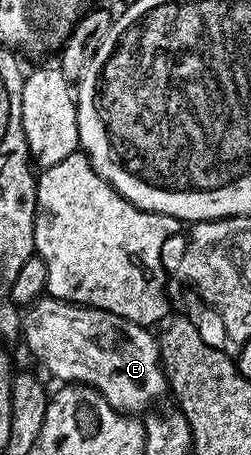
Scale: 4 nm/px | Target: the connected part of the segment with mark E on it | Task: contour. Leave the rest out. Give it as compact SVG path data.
M46 295L25 310L21 336L24 341L26 337L26 345L34 352L35 359L52 376L59 377L59 382L88 385L101 397L108 399L113 409L121 409L131 415L142 415L153 406L150 405L153 401L160 400L168 393L166 372L162 370L162 354L158 352L155 334L150 333L153 332L149 328L125 321L115 313L75 305Z

